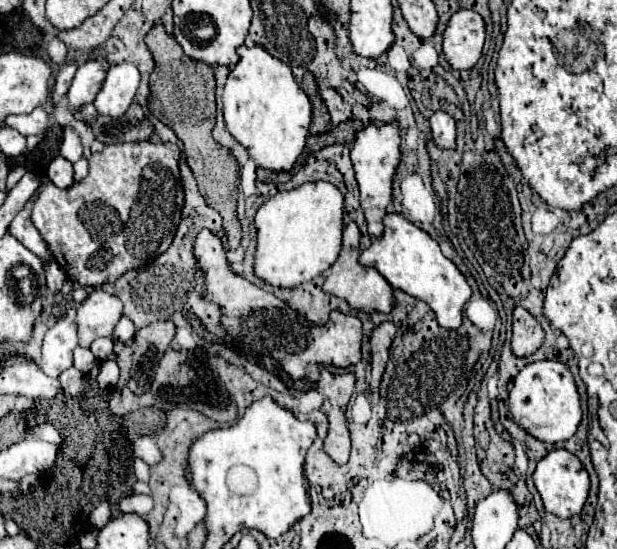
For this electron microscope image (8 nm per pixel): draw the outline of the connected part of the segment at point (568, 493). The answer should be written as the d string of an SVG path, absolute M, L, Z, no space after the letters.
M558 448L558 450L552 450L548 456L544 456L538 462L538 466L532 474L532 480L542 498L546 512L550 512L562 520L572 518L582 512L584 502L588 498L588 490L590 490L590 478L588 478L588 472L584 470L584 466L580 464L580 460L574 454L570 454L568 450Z

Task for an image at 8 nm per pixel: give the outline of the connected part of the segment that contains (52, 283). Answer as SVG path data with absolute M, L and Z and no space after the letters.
M48 260L48 262L44 262L42 264L44 266L44 276L46 276L46 284L48 284L48 290L52 292L52 294L56 294L56 292L60 292L60 284L66 280L66 274L64 274L64 270L60 268L60 264L56 262L56 260Z

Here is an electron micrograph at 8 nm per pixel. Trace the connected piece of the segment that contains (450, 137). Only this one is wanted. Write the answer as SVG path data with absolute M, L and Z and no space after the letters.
M434 112L430 118L432 140L438 148L452 148L456 144L456 124L446 112Z

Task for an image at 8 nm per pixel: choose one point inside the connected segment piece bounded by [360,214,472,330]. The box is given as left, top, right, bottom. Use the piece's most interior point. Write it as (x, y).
(406, 256)

